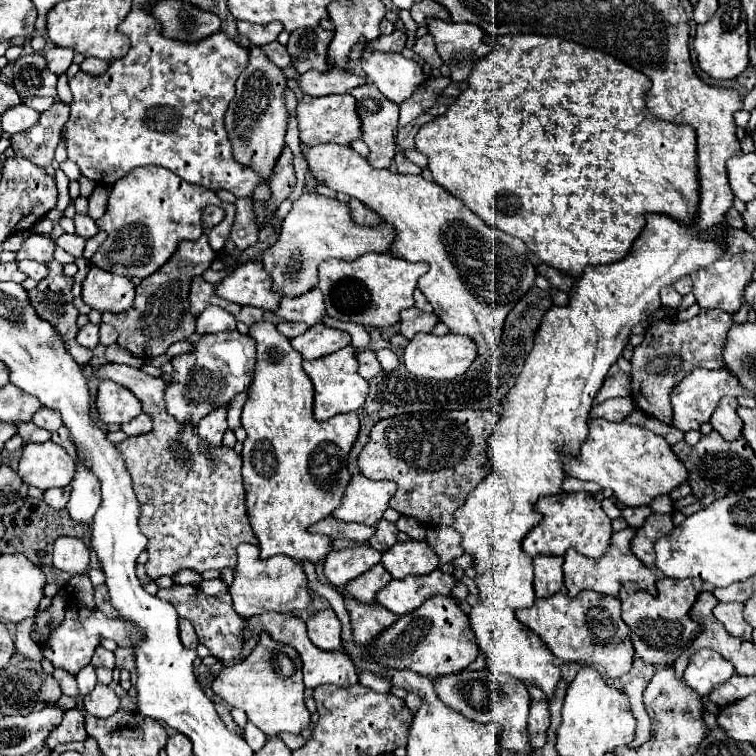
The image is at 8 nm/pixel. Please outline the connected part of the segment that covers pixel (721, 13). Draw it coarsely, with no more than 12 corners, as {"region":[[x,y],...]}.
{"region":[[731,3],[697,25],[699,67],[733,79],[749,65],[747,17]]}

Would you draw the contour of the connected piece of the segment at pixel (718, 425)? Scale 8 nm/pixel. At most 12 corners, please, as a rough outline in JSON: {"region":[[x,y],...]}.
{"region":[[723,397],[711,425],[727,441],[741,437],[737,399]]}

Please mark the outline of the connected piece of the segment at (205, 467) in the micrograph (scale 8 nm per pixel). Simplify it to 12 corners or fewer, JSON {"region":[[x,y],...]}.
{"region":[[95,367],[137,393],[147,435],[117,445],[151,579],[235,567],[259,543],[241,455],[165,411],[169,381]]}

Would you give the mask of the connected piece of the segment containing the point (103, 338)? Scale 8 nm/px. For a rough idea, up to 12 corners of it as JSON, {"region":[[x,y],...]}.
{"region":[[101,323],[99,343],[111,345],[117,341],[117,331]]}

